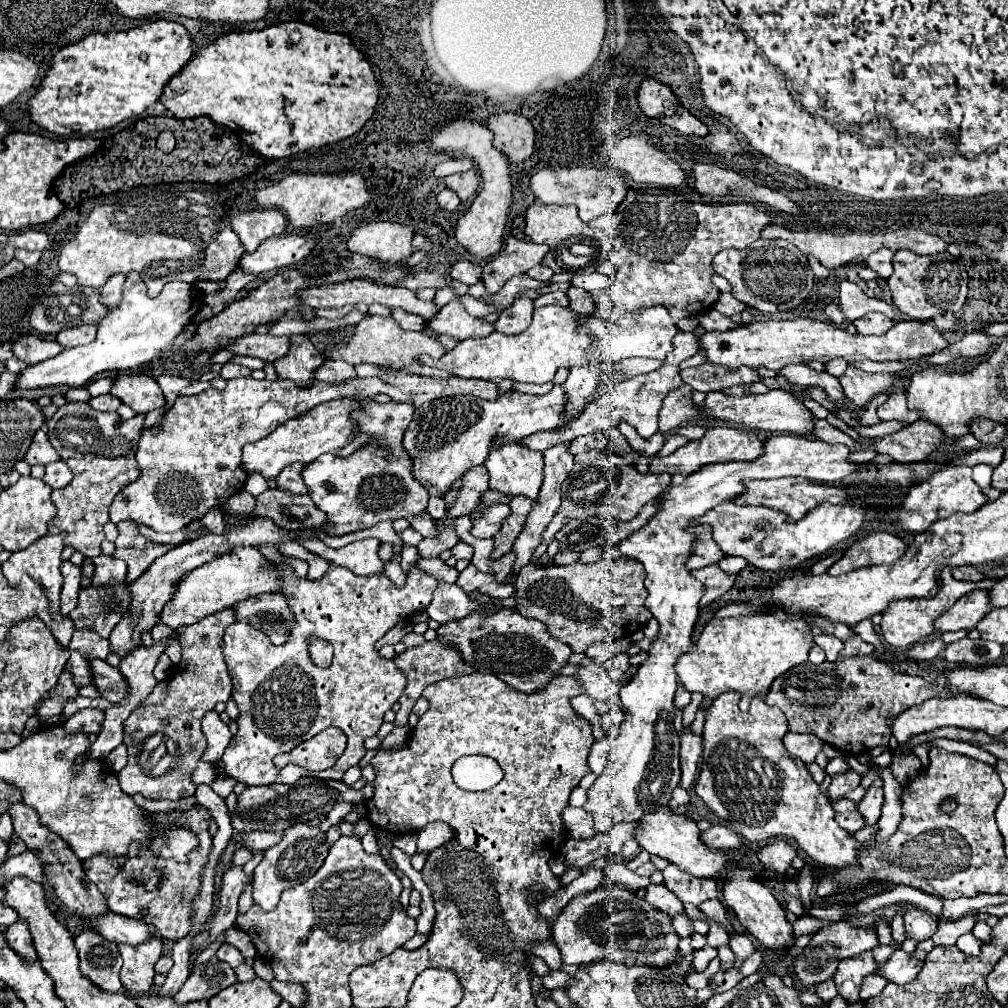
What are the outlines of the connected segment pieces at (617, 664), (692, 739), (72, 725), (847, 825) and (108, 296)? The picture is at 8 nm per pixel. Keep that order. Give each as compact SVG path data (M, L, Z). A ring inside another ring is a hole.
M617 653L617 655L613 655L603 667L605 667L605 669L621 669L621 671L629 671L629 669L631 669L627 653Z
M689 727L681 735L681 787L691 789L695 775L697 775L697 765L701 759L703 751L703 739L701 735L695 735Z
M83 709L65 721L65 729L69 733L79 731L79 729L83 729L85 733L99 733L101 723L103 723L103 711L101 709Z
M857 811L835 815L835 821L837 821L837 823L839 823L847 833L855 833L855 831L859 831L859 829L865 825L863 817L861 817Z
M113 275L101 289L101 303L107 307L115 307L121 301L121 287L125 283L125 275Z

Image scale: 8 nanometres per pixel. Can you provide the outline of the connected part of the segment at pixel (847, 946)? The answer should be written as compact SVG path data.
M839 921L839 923L831 923L829 927L821 929L817 935L811 937L809 945L795 957L795 965L793 965L793 973L797 975L797 979L803 983L803 987L817 987L823 981L831 979L835 975L837 963L845 957L855 957L861 955L865 951L871 951L873 947L877 947L877 933L875 929L857 929L853 925L849 925L847 921Z

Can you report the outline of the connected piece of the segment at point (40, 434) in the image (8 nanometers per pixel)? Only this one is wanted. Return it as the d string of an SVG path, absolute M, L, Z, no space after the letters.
M39 429L33 437L33 443L25 455L25 461L29 465L47 465L47 463L53 463L53 461L59 461L59 455L57 451L51 447L49 439L47 439L47 433L43 429Z

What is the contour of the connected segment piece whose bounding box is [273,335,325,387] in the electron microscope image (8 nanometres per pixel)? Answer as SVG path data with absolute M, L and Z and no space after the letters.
M307 335L291 337L291 351L287 357L277 359L273 363L279 379L289 379L297 383L297 387L311 387L313 371L325 363L321 351L309 341Z

